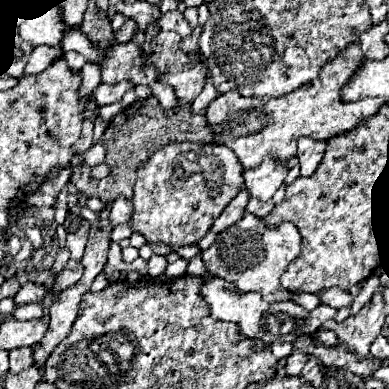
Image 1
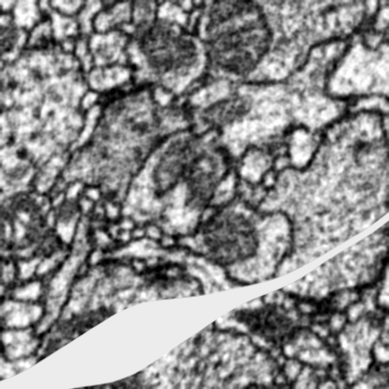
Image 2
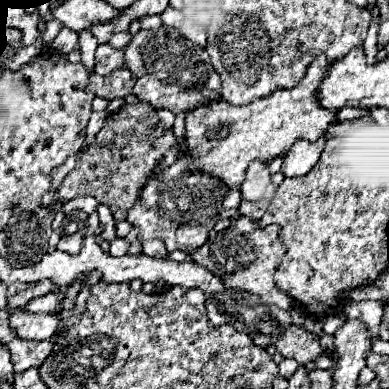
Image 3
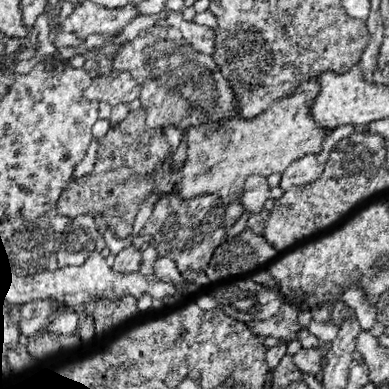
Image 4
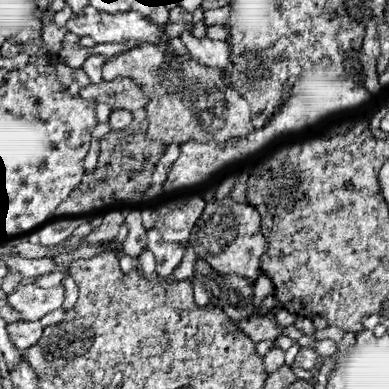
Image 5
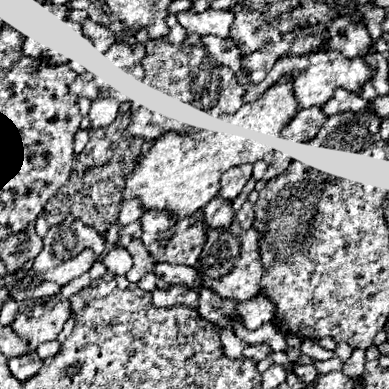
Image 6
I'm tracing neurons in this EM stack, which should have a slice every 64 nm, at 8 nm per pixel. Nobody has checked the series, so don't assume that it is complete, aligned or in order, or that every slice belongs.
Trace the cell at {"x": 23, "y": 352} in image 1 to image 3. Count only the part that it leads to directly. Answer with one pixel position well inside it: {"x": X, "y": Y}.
{"x": 25, "y": 355}

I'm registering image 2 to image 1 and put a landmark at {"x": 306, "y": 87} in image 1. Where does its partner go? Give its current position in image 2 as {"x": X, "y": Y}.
{"x": 301, "y": 75}

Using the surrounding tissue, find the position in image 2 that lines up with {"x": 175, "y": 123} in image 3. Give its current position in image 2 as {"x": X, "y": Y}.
{"x": 169, "y": 110}

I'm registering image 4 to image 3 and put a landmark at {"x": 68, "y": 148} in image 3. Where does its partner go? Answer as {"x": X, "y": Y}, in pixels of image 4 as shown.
{"x": 73, "y": 158}

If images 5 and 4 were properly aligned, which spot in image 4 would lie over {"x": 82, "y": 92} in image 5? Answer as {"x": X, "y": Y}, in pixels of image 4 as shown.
{"x": 80, "y": 88}

